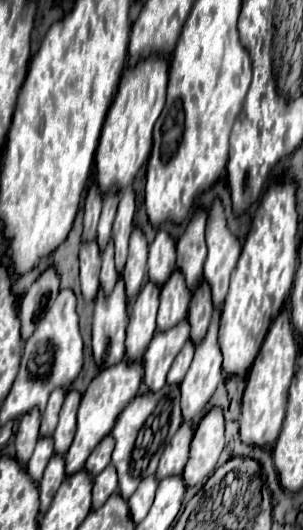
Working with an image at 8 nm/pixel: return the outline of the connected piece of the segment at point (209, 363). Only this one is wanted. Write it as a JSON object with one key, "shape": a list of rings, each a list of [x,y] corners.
{"shape":[[[213,312],[205,338],[195,346],[193,362],[181,382],[181,410],[183,418],[191,422],[209,402],[217,384],[223,380],[221,350],[217,346],[219,312]]]}

